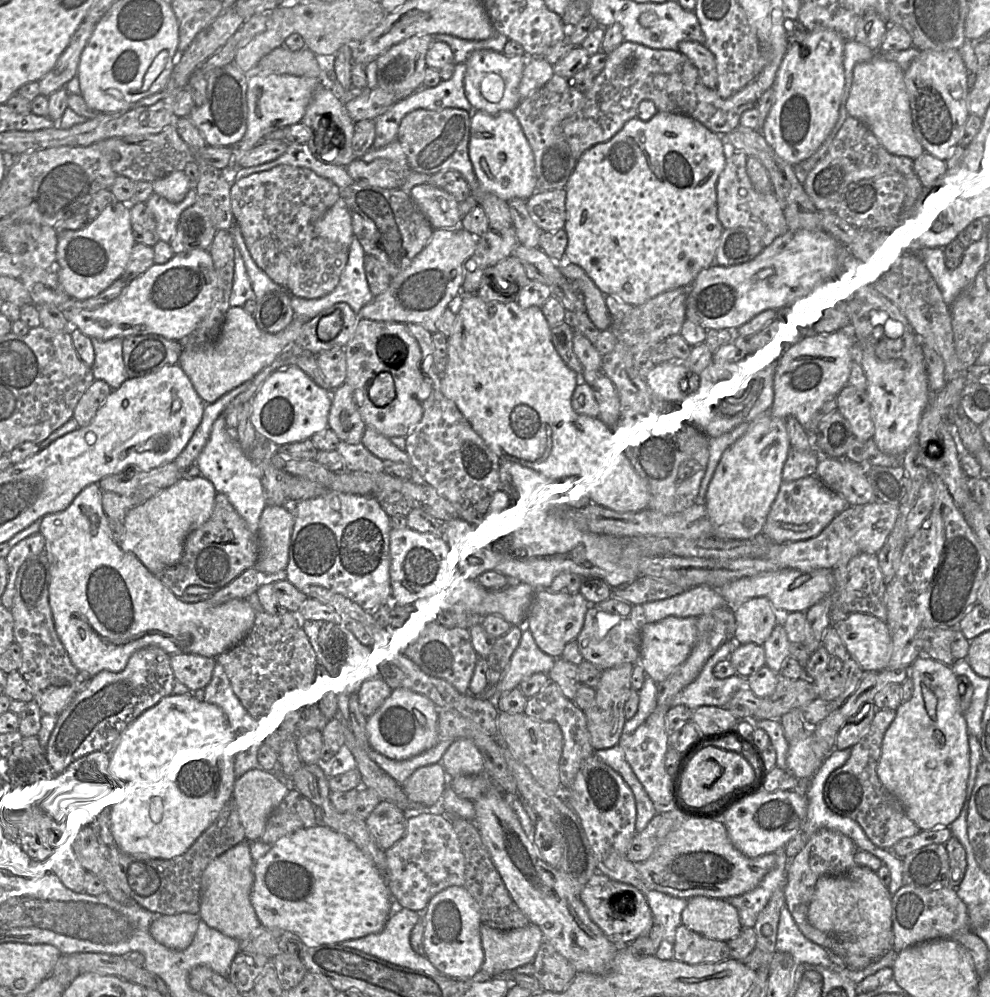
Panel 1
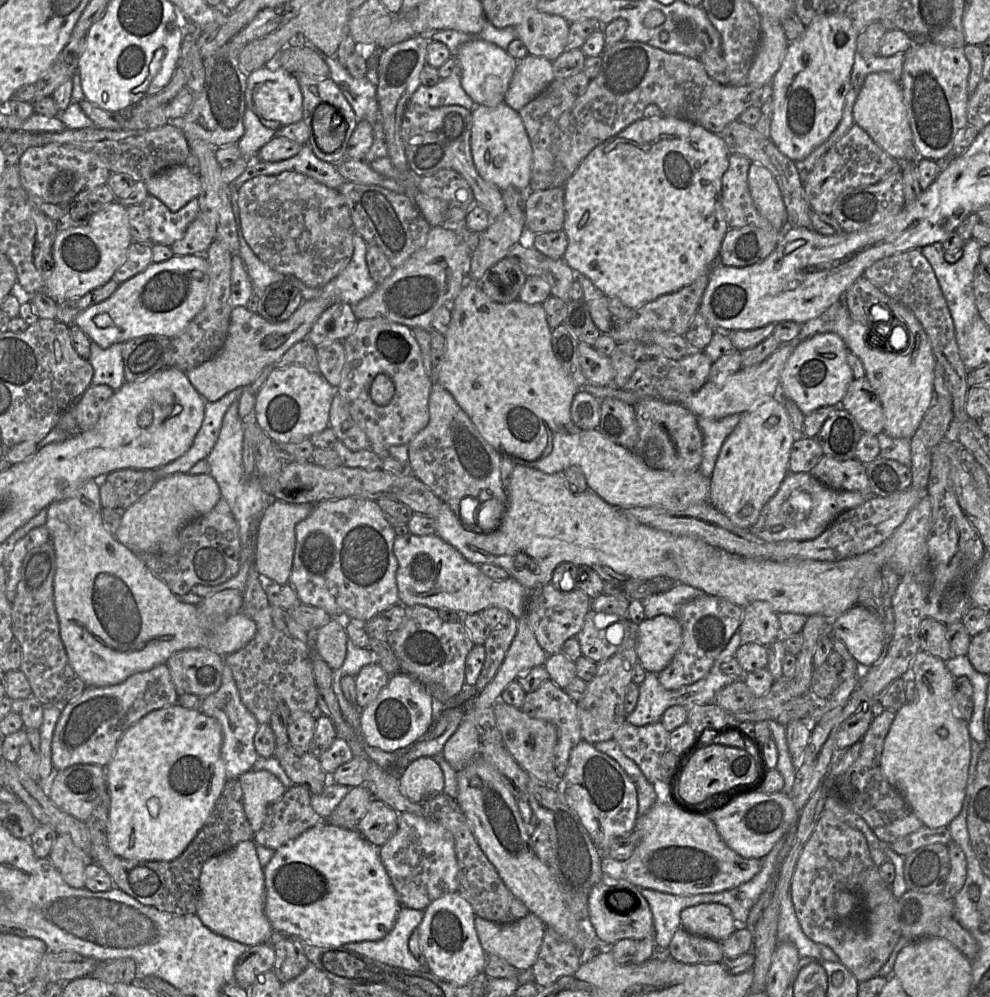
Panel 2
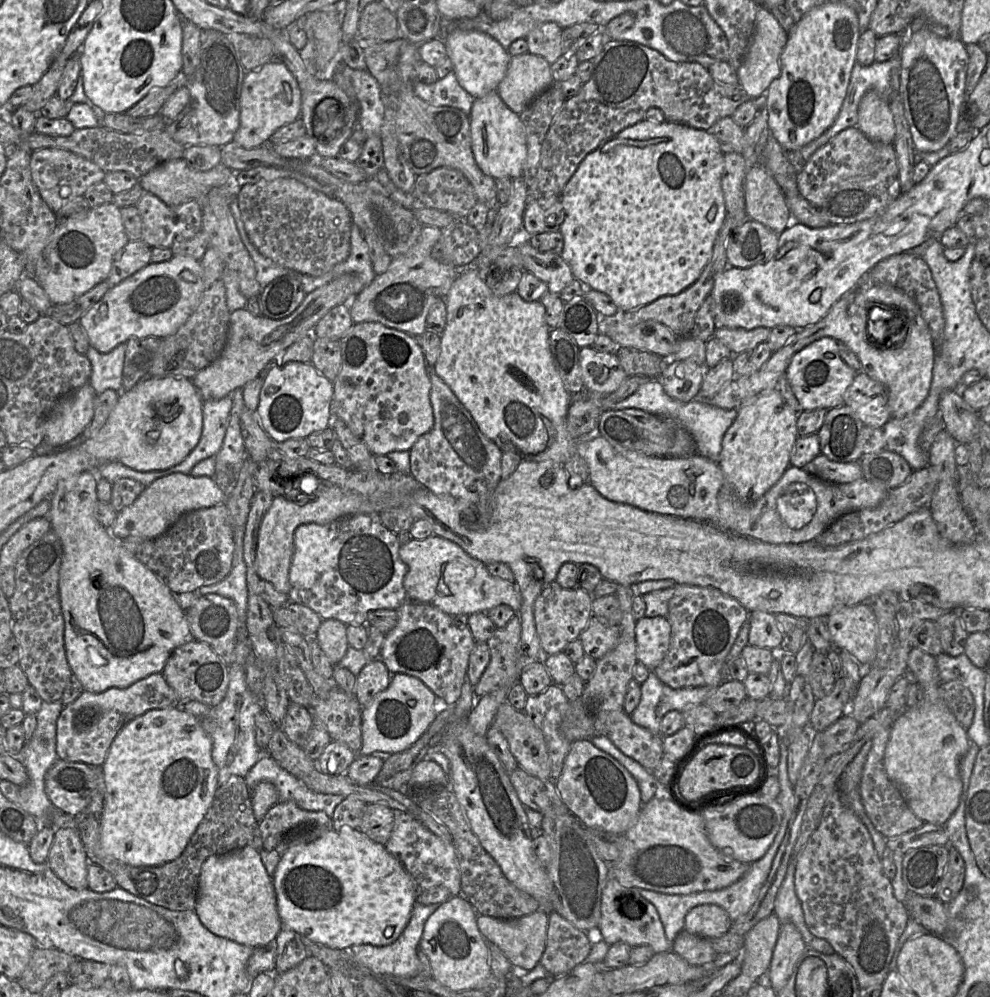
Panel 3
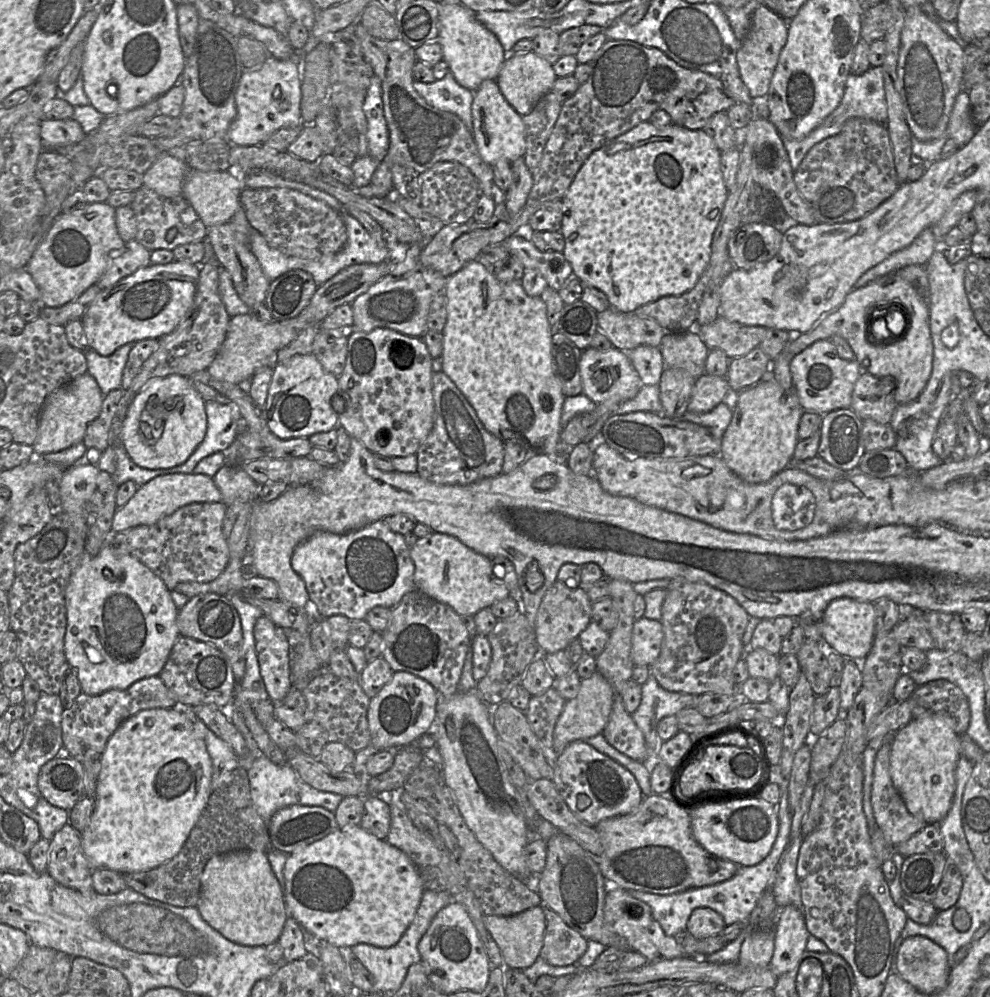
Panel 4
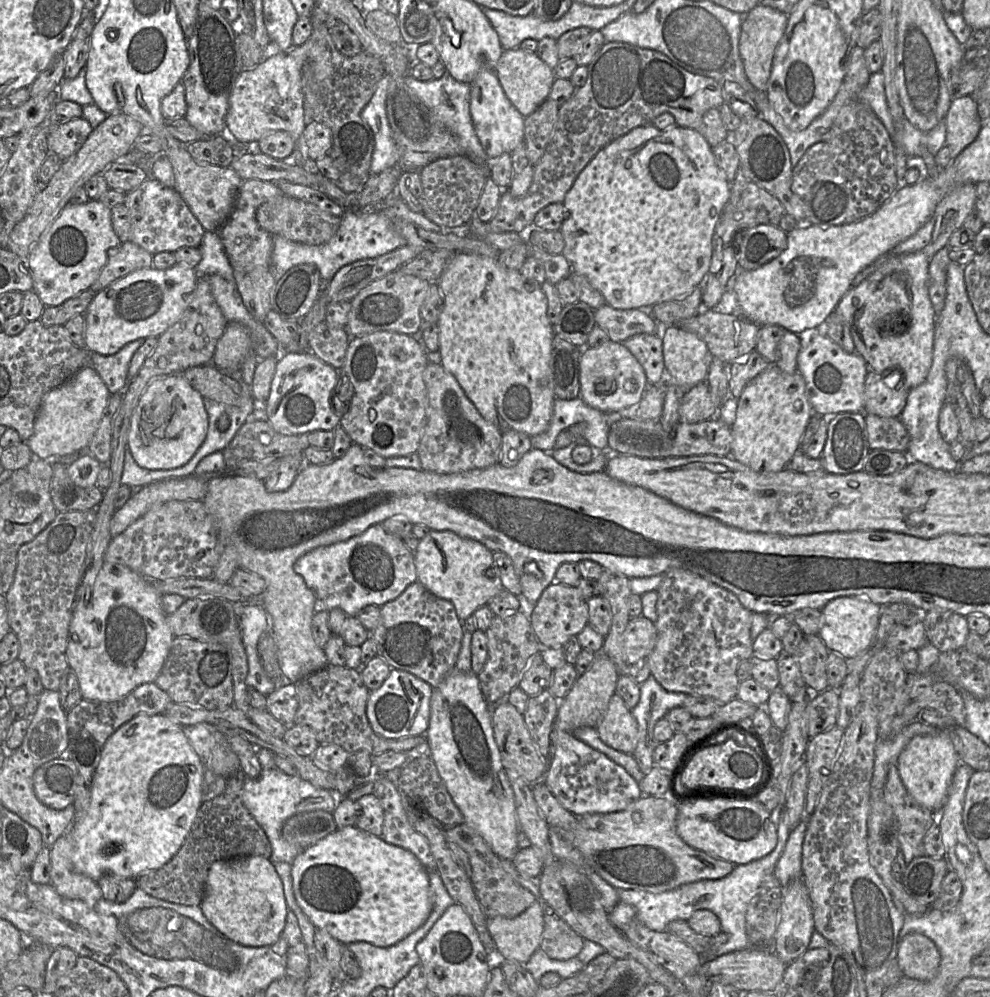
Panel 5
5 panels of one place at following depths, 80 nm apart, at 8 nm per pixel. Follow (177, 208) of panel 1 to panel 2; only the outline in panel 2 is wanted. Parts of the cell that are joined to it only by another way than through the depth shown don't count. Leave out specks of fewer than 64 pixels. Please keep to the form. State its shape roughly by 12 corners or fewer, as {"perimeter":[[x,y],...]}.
{"perimeter":[[149,195],[141,204],[151,244],[170,247],[199,216],[198,199],[171,212]]}

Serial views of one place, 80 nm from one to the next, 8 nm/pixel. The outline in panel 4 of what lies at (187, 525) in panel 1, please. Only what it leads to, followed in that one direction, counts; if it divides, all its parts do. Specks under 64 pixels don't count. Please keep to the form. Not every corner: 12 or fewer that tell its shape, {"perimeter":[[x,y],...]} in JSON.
{"perimeter":[[207,475],[157,476],[116,510],[119,533],[185,505],[221,503]]}

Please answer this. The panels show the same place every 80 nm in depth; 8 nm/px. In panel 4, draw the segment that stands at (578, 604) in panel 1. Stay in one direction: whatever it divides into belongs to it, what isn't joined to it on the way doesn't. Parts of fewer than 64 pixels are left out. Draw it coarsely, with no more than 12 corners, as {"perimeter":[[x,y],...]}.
{"perimeter":[[556,581],[537,609],[541,654],[565,648],[592,621],[585,588]]}

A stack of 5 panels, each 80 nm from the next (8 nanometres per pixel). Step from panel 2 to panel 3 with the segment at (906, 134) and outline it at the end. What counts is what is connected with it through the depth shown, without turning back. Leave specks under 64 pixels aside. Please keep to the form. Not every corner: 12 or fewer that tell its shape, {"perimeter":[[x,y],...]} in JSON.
{"perimeter":[[875,90],[859,103],[857,127],[872,142],[892,144],[889,101]]}

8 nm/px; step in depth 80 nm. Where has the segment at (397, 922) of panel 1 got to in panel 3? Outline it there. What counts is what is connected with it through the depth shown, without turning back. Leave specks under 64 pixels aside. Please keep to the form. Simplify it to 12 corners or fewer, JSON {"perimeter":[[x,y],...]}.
{"perimeter":[[415,902],[408,924],[388,945],[354,945],[374,973],[418,975],[417,949],[437,907]]}

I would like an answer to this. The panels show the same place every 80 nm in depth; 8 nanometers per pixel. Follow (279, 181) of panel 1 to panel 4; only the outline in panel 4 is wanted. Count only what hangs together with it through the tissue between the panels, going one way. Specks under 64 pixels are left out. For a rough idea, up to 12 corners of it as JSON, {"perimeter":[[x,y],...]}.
{"perimeter":[[244,188],[250,226],[287,256],[347,240],[341,212],[298,190]]}

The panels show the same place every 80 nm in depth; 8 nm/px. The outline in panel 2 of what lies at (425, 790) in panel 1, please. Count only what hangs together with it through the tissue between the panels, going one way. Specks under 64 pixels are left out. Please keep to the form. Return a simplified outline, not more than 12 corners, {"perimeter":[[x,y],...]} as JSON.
{"perimeter":[[431,757],[399,773],[400,791],[422,803],[443,792],[444,776]]}

